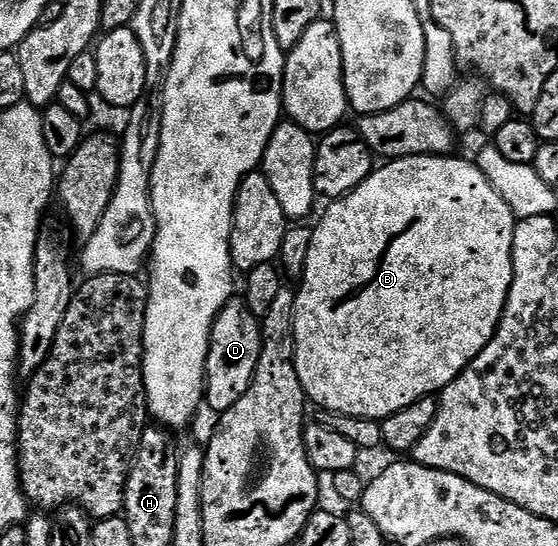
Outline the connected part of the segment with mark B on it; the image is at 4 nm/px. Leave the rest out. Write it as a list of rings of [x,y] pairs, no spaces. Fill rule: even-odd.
[[[456,155],[447,156],[405,156],[401,160],[390,160],[374,167],[369,177],[365,179],[359,186],[355,186],[346,196],[336,197],[332,201],[333,204],[321,216],[317,228],[312,229],[313,237],[309,243],[307,250],[307,258],[305,259],[305,272],[299,278],[301,289],[296,289],[293,298],[293,361],[295,362],[295,370],[299,374],[299,382],[301,388],[305,391],[306,397],[310,401],[313,400],[318,404],[318,409],[326,412],[338,412],[344,416],[354,416],[355,418],[371,418],[372,420],[386,420],[391,414],[395,414],[399,410],[403,410],[403,406],[411,406],[411,402],[415,402],[424,396],[432,396],[440,393],[441,389],[449,385],[456,376],[461,373],[465,367],[478,356],[481,351],[491,342],[491,338],[496,334],[497,327],[501,321],[501,315],[505,309],[505,303],[509,297],[509,287],[513,281],[513,226],[515,217],[513,211],[507,206],[507,202],[503,202],[503,198],[499,198],[499,194],[495,190],[495,186],[491,186],[491,182],[487,182],[487,178],[481,173],[472,159],[456,160]]]

